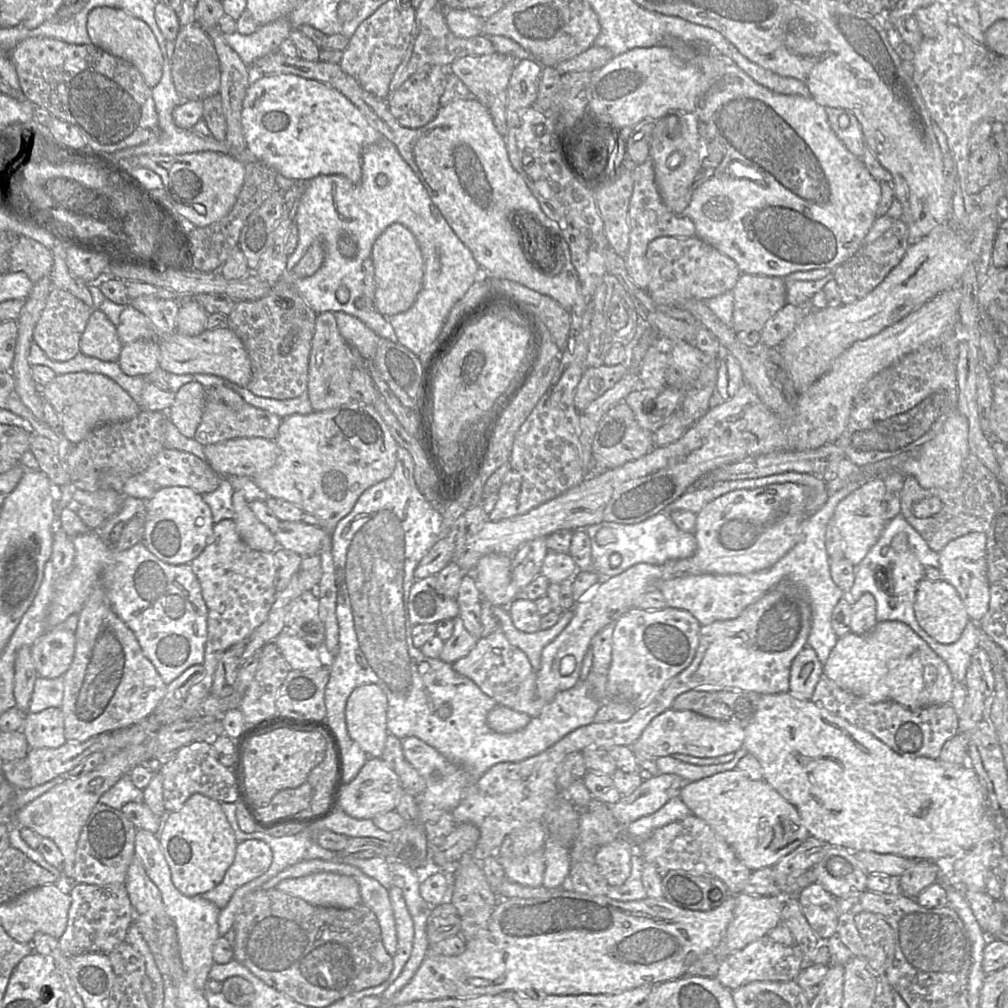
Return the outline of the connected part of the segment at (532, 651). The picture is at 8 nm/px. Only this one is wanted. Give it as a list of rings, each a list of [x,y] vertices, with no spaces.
[[[494,606],[493,613],[509,643],[527,655],[535,672],[541,667],[543,649],[567,627],[574,616],[573,609],[565,610],[559,621],[552,628],[535,633],[525,633],[514,626],[508,608]]]

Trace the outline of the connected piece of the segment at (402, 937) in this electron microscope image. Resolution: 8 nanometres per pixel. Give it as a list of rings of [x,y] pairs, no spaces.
[[[392,886],[388,890],[388,895],[394,914],[397,936],[397,949],[393,956],[393,968],[386,981],[378,986],[364,989],[362,998],[380,996],[398,978],[412,952],[414,923],[405,903],[402,889]]]

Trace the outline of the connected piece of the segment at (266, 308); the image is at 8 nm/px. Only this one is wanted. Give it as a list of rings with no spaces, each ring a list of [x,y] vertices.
[[[282,277],[266,296],[255,301],[235,301],[227,294],[199,293],[181,296],[178,302],[185,298],[193,298],[208,314],[221,313],[227,316],[227,326],[240,338],[250,358],[252,377],[248,390],[257,396],[277,400],[297,398],[307,391],[309,355],[318,314],[298,293],[294,281]]]

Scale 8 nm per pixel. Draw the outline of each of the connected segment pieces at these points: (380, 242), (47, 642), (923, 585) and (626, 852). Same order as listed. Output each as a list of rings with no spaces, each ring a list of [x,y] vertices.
[[[403,224],[390,225],[375,241],[372,249],[375,268],[374,306],[390,317],[407,311],[422,289],[425,273],[424,259],[415,235]]]
[[[59,624],[41,635],[30,647],[30,651],[38,676],[63,676],[73,661],[75,632]]]
[[[925,577],[919,582],[914,612],[923,630],[941,644],[953,644],[958,641],[971,621],[957,590],[945,580],[931,581]]]
[[[618,838],[598,848],[595,863],[608,885],[620,886],[627,880],[634,851],[634,846],[628,838]]]

